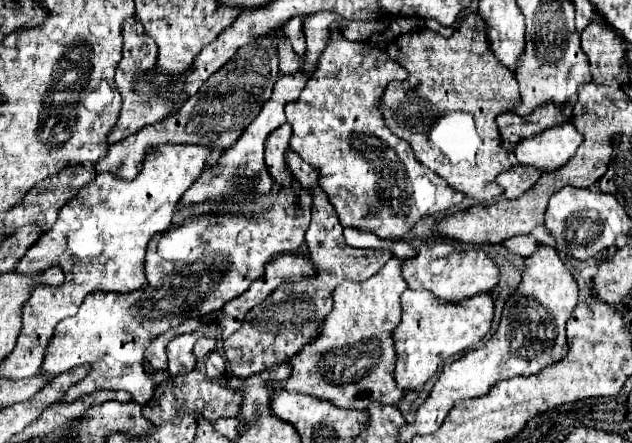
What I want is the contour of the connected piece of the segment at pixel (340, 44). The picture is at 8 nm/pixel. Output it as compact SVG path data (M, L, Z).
M335 30L325 42L325 50L317 60L317 66L309 76L305 90L297 100L289 102L285 110L287 122L293 126L293 136L289 142L291 150L299 152L299 156L307 164L319 168L319 186L323 186L323 190L329 194L339 222L343 226L371 230L379 238L391 240L397 240L401 234L409 232L421 216L453 208L465 198L435 172L421 166L415 160L411 146L407 146L407 142L403 142L399 136L391 134L389 128L383 124L383 116L377 108L381 92L387 82L403 78L407 78L407 70L387 58L387 52L383 48L371 46L369 42L351 42L339 30Z

